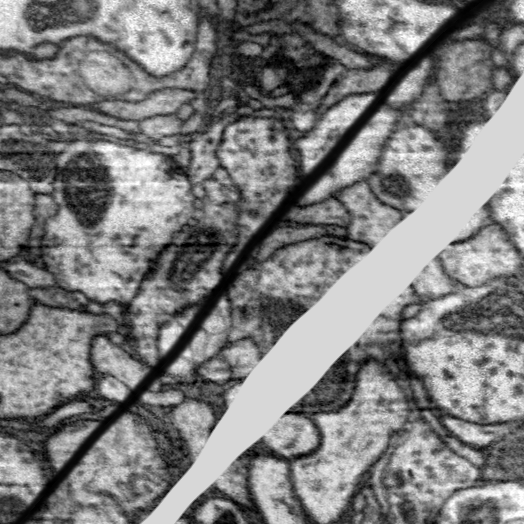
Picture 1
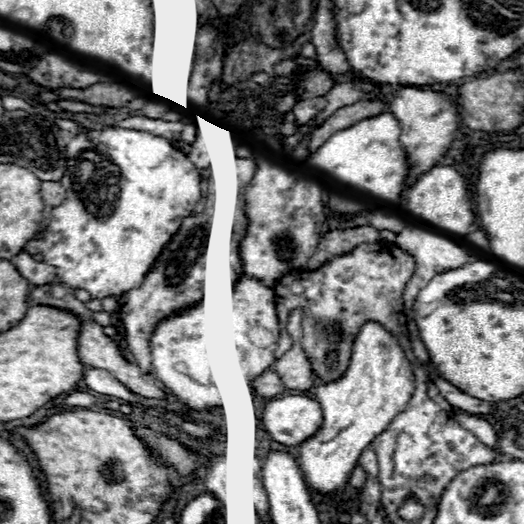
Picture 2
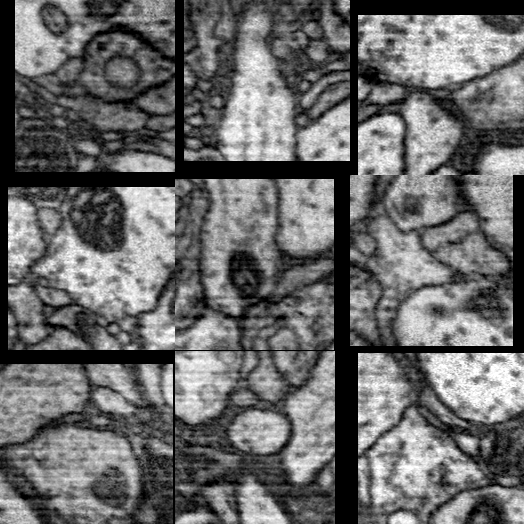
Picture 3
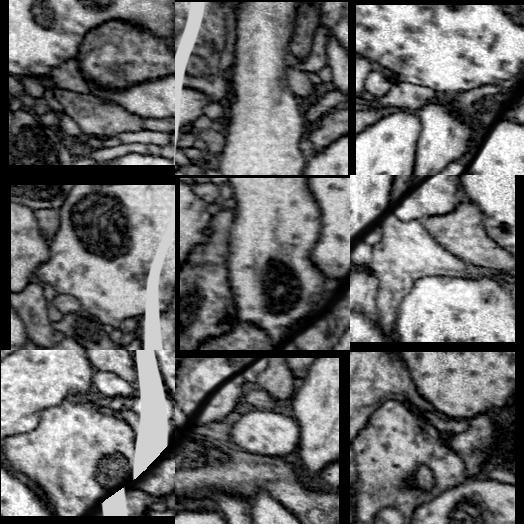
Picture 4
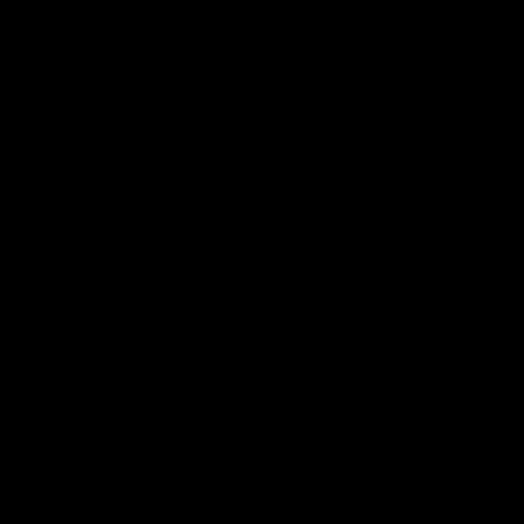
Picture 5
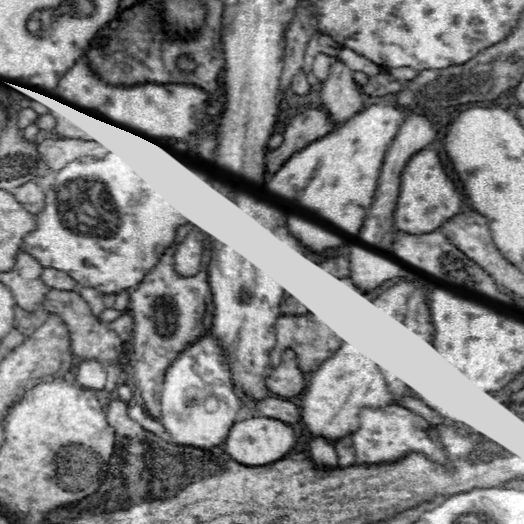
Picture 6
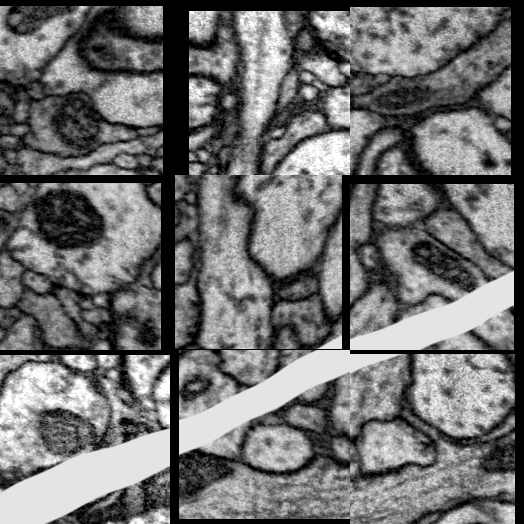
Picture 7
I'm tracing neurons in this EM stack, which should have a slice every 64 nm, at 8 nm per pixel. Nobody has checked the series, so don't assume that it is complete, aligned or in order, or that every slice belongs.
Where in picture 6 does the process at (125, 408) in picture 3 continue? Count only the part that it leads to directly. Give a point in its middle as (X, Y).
(92, 375)

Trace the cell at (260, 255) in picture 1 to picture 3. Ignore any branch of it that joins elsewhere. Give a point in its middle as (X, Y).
(296, 277)

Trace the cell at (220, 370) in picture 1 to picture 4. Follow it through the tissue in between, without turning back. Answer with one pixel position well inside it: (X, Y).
(261, 399)

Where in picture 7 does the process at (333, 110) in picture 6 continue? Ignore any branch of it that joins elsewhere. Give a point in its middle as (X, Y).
(346, 109)

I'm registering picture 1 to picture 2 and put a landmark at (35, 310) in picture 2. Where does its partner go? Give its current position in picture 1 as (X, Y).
(40, 313)

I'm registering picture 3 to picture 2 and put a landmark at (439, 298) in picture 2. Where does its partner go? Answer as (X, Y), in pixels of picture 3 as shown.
(413, 313)

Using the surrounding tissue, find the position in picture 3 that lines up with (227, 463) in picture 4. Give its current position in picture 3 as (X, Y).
(220, 467)

